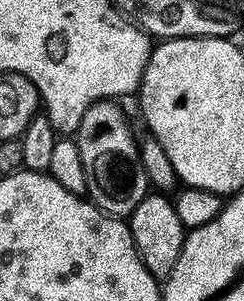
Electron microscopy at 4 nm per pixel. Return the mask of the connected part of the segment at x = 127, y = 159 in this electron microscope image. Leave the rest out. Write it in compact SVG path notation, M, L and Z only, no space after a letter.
M117 101L93 102L78 125L76 141L80 160L84 160L86 194L99 210L115 218L129 219L130 214L144 200L148 183L144 164L138 151L139 139L130 131L130 122L122 115Z

